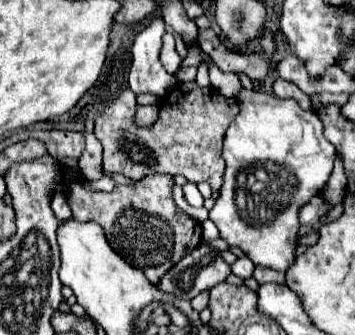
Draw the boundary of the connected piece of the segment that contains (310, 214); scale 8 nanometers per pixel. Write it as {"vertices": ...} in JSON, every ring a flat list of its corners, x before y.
{"vertices":[[315,195,311,201,307,201,301,211,299,211,299,221,301,225,313,225,319,221,319,217,325,213,325,205,323,205,323,197]]}

